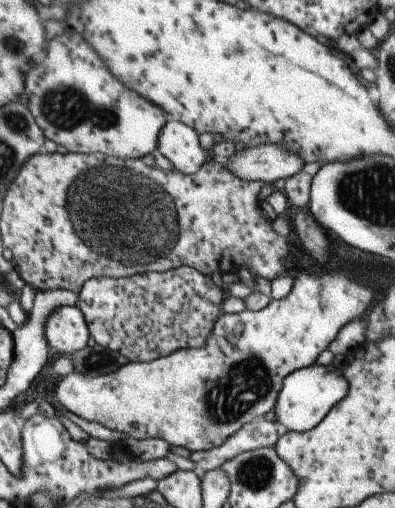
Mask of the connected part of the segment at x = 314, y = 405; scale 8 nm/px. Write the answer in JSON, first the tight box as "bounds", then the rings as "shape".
{"bounds":[272,363,347,432],"shape":[[[314,363],[293,371],[281,382],[277,403],[272,409],[275,422],[281,423],[286,431],[305,432],[315,427],[329,413],[329,409],[345,397],[345,393],[347,393],[347,381],[342,371],[335,369],[333,365]]]}

